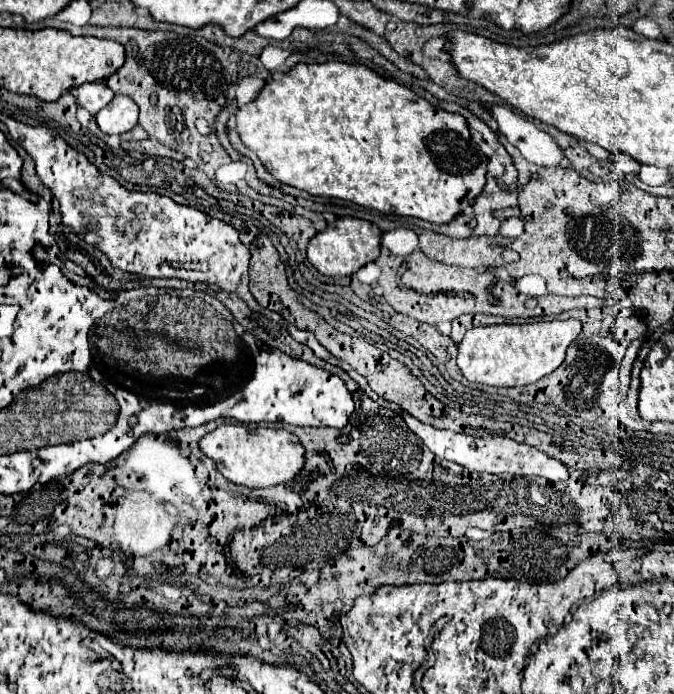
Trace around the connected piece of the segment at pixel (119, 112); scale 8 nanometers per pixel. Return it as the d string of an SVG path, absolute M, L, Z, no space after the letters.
M115 96L109 106L95 114L95 120L103 134L125 134L129 132L139 118L139 108L129 96Z

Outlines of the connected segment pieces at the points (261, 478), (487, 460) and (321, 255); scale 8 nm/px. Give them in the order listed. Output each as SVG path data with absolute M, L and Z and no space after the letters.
M221 424L199 440L203 454L215 460L217 470L231 482L247 488L267 488L293 480L305 464L305 450L297 436L283 428L257 428L249 430L241 424Z
M415 420L415 424L409 424L409 428L425 442L425 446L439 458L457 462L465 466L469 472L489 472L489 474L513 474L513 476L543 476L551 482L561 482L569 478L567 466L559 460L553 460L551 456L539 452L537 448L531 448L527 444L519 444L515 440L503 438L503 436L469 436L469 434L457 434L451 430L439 430L429 424L423 424Z
M347 216L337 218L323 232L315 234L315 238L307 246L307 258L325 276L351 276L367 262L377 260L379 248L381 248L381 230L367 220Z

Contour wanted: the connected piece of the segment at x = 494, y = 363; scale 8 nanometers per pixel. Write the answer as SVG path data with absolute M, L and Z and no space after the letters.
M551 320L551 322L529 322L529 324L497 324L477 326L467 330L459 344L457 366L469 382L489 386L525 386L557 370L569 344L579 336L579 320Z

